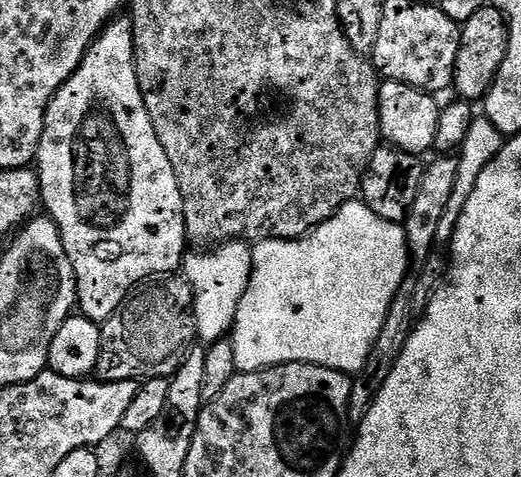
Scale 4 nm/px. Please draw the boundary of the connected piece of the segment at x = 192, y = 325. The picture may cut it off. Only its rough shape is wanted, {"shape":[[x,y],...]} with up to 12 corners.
{"shape":[[182,275],[135,285],[107,321],[100,381],[171,378],[195,348]]}

